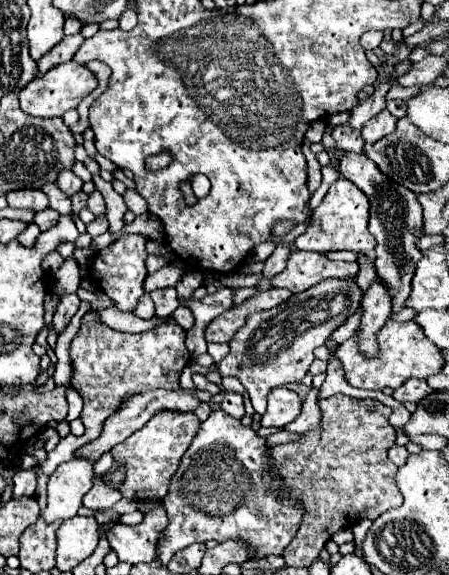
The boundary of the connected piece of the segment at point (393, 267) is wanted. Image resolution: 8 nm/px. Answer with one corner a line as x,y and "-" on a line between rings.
347,152
339,162
339,172
343,178
351,180
369,198
369,204
371,204
369,232
377,240
375,268
379,278
383,278
383,282
391,286
393,312
399,312
405,306
405,300
411,292
411,278
421,258
421,252
415,248
415,242
423,234
423,208
415,192
401,188
397,182
389,180
365,152
361,154

